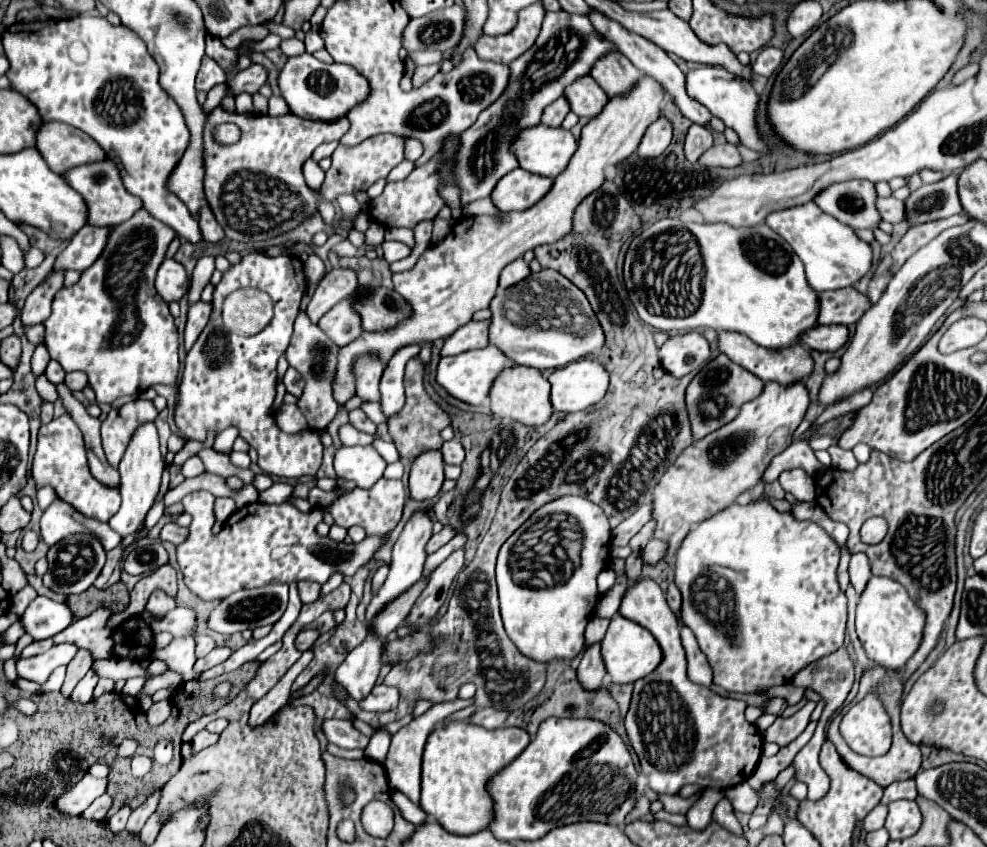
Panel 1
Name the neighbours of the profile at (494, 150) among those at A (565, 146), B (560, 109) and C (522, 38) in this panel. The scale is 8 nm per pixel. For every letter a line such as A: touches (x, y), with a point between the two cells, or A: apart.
A: touches (513, 136)
B: touches (547, 106)
C: touches (534, 41)

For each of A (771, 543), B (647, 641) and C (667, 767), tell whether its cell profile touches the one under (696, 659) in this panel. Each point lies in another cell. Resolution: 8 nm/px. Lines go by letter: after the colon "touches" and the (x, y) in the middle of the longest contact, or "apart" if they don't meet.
A: touches (700, 649)
B: apart
C: touches (686, 662)

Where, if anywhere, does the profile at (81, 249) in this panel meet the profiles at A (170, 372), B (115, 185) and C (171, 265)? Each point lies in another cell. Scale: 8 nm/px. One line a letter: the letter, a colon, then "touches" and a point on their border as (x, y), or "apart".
A: touches (101, 250)
B: touches (96, 226)
C: apart

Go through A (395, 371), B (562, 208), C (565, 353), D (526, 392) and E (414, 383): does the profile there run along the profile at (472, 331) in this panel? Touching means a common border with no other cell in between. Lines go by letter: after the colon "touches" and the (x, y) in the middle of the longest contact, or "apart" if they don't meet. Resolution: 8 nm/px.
A: apart
B: touches (458, 327)
C: touches (488, 331)
D: apart
E: apart

